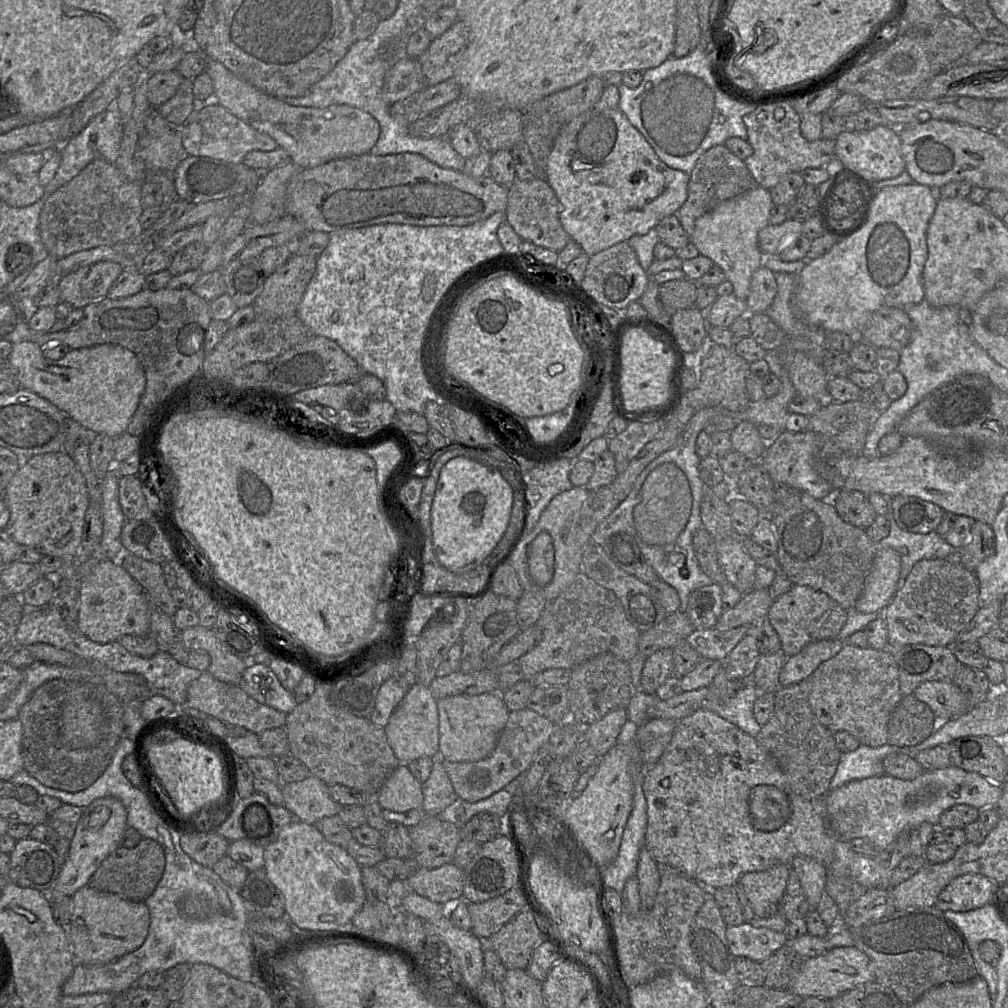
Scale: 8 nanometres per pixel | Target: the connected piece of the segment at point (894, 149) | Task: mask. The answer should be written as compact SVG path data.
M879 125L868 131L842 132L835 140L836 166L845 166L868 182L898 177L905 171L898 130L888 125Z

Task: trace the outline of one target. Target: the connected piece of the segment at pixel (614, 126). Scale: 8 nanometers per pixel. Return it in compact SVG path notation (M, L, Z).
M593 107L560 131L548 157L544 178L561 203L560 221L564 230L590 257L635 235L645 235L665 217L677 214L687 199L689 176L662 162L619 108Z

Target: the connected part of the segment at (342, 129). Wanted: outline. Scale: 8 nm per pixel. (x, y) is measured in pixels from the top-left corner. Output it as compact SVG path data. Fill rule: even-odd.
M206 59L205 71L214 86L212 100L257 131L272 137L278 147L288 153L289 160L301 169L317 167L339 158L368 154L379 137L377 120L356 107L343 104L322 108L291 106L257 89L218 61Z

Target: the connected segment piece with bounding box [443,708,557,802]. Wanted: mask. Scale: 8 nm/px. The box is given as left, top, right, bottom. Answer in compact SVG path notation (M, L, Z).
M528 708L510 712L496 747L487 758L476 762L443 760L443 767L457 796L467 802L478 802L500 791L514 779L522 777L539 750L548 743L556 727L555 723Z

